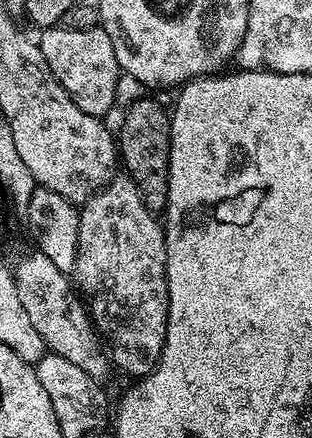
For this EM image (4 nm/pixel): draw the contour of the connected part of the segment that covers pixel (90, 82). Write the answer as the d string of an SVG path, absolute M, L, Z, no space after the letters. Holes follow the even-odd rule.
M44 29L41 33L41 46L45 57L51 57L49 67L55 65L55 61L59 61L59 65L52 69L53 75L77 107L100 119L106 118L105 115L111 108L116 108L115 92L121 70L117 63L117 55L113 51L113 39L109 39L104 29L72 29L70 33L59 33L59 49L51 45L51 33ZM55 53L59 53L59 57L55 57Z

